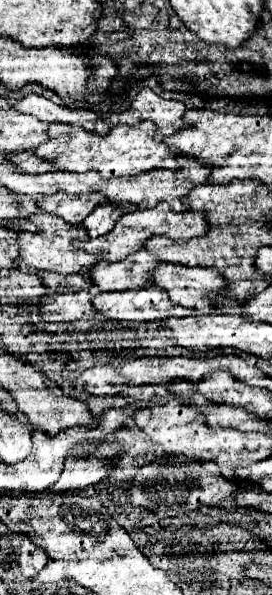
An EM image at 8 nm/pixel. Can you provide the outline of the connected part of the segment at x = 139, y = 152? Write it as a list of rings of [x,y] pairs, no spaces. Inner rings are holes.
[[[140,122],[134,126],[116,124],[106,136],[82,130],[82,126],[72,124],[48,124],[48,142],[34,148],[34,154],[52,164],[54,170],[66,172],[88,172],[96,170],[102,178],[124,178],[134,176],[152,168],[172,168],[176,170],[176,158],[164,142],[154,140],[156,124]]]

